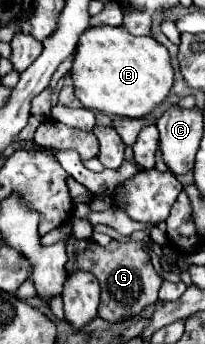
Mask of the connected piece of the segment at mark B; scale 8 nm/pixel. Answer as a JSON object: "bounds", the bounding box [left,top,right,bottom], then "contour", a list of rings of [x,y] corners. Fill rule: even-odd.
{"bounds":[70,25,174,117],"contour":[[[92,25],[86,27],[78,39],[70,79],[76,99],[80,99],[86,109],[106,115],[144,117],[166,99],[174,81],[174,71],[168,49],[154,37],[134,37],[122,27]]]}

